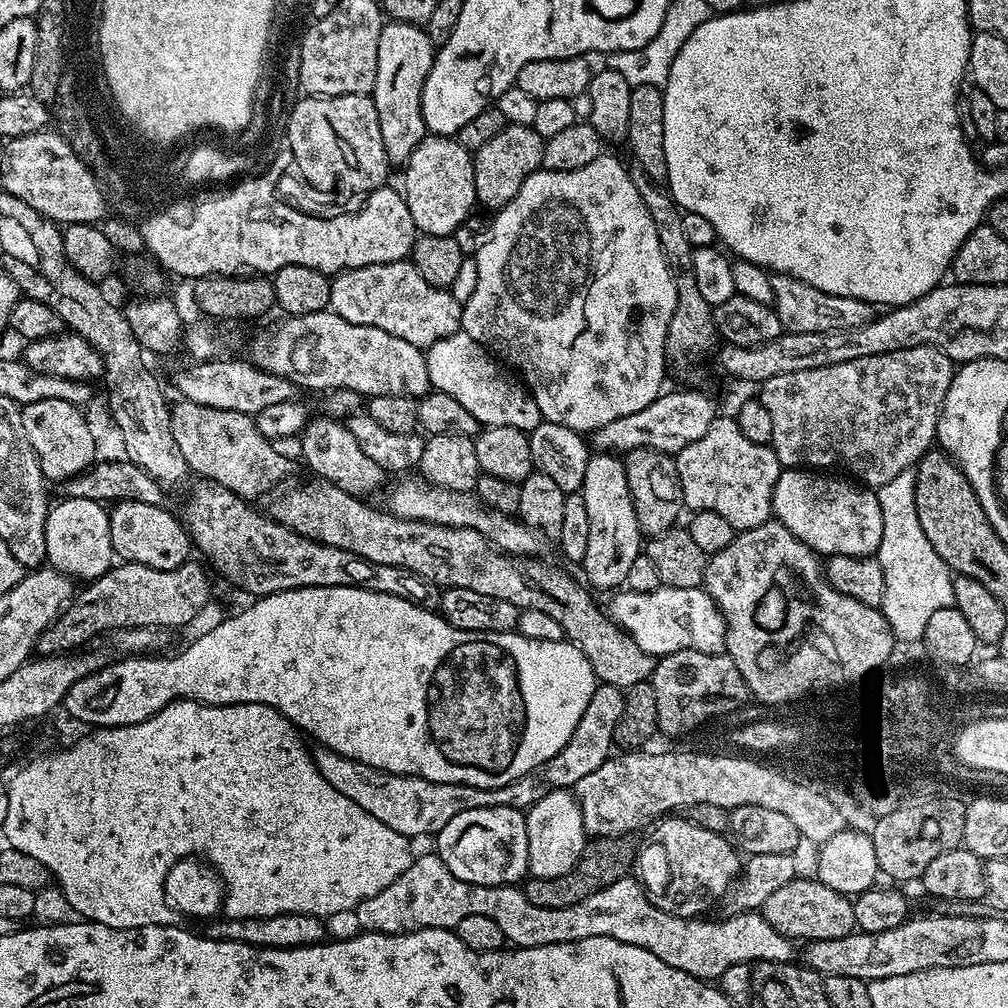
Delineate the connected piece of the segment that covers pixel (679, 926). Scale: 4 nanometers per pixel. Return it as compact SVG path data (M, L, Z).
M417 855L411 866L402 870L386 890L378 890L378 894L366 898L354 909L354 917L363 931L382 934L402 934L423 928L452 930L470 914L486 914L486 918L494 918L505 941L517 948L609 936L618 942L642 946L650 950L650 954L658 954L662 962L705 982L719 981L720 975L735 964L754 960L786 964L793 959L793 941L778 934L759 911L740 910L732 914L736 916L728 916L725 920L675 916L651 904L644 887L631 875L598 890L598 894L590 894L590 898L582 898L582 902L574 902L574 906L550 910L546 906L534 906L519 887L470 885L454 878L439 856Z

